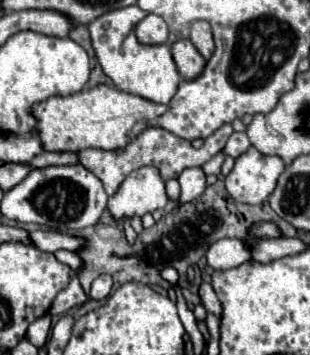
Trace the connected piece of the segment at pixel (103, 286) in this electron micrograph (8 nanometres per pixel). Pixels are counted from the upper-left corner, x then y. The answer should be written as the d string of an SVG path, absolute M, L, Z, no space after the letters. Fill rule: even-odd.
M102 274L92 282L90 298L92 300L104 300L104 298L108 298L110 292L112 292L112 278L108 274Z

